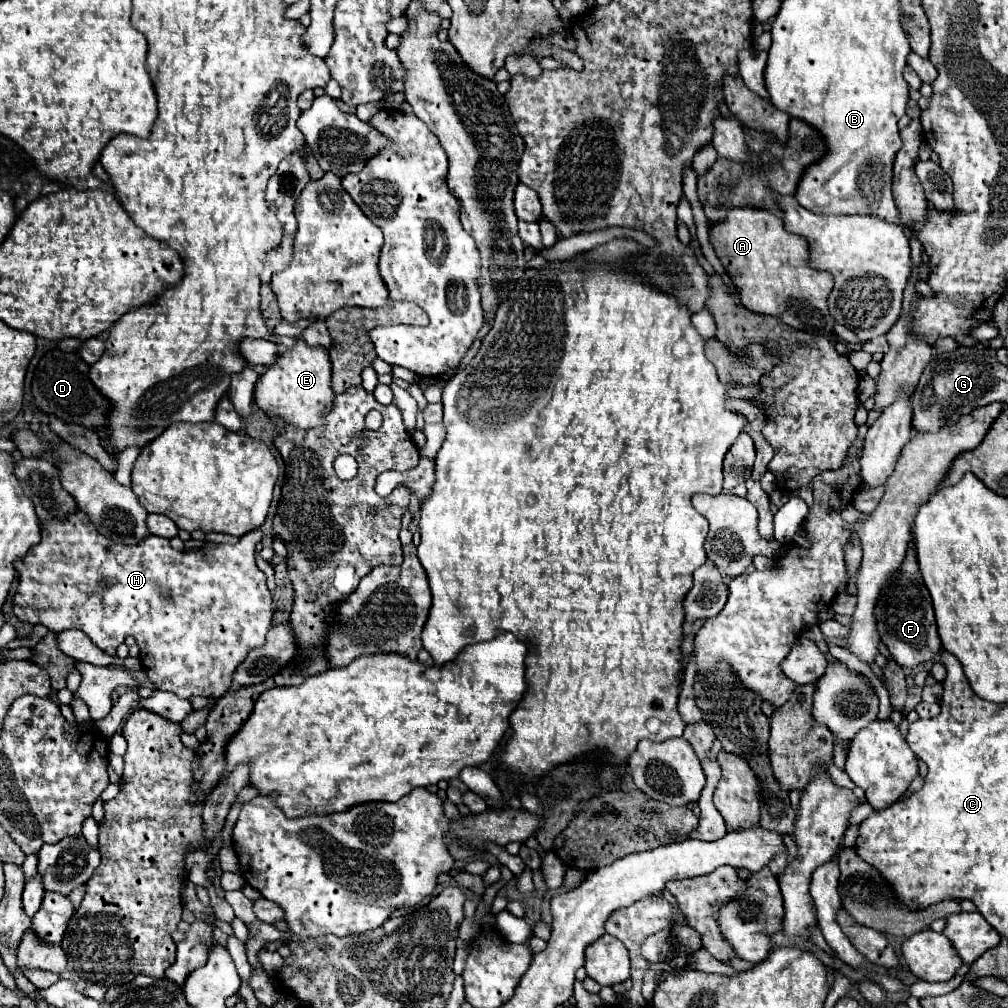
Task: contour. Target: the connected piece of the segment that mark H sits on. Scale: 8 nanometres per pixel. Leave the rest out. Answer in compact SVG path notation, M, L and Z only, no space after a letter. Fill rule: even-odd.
M78 510L74 514L68 514L64 520L46 520L40 522L40 532L42 532L42 540L40 544L32 546L28 550L28 556L16 558L14 560L14 568L18 572L18 590L14 594L14 614L18 616L18 620L22 622L30 622L30 624L42 624L46 626L50 632L64 632L70 628L82 630L98 648L106 650L106 648L118 648L126 636L134 636L136 644L140 646L140 660L142 666L150 678L150 682L160 688L160 690L168 690L174 692L180 698L190 698L190 696L206 696L206 698L214 698L218 700L220 696L224 696L228 692L228 686L232 686L232 676L236 666L248 656L248 652L252 648L258 648L264 644L268 630L272 628L272 596L270 590L266 586L266 576L264 572L256 566L256 550L254 546L262 540L264 532L262 528L256 528L252 532L248 532L244 538L240 538L238 544L208 544L200 550L192 550L192 552L178 552L170 546L170 540L164 540L160 536L146 536L142 542L138 544L118 544L108 540L106 536L102 536L96 526L88 520L88 516Z

